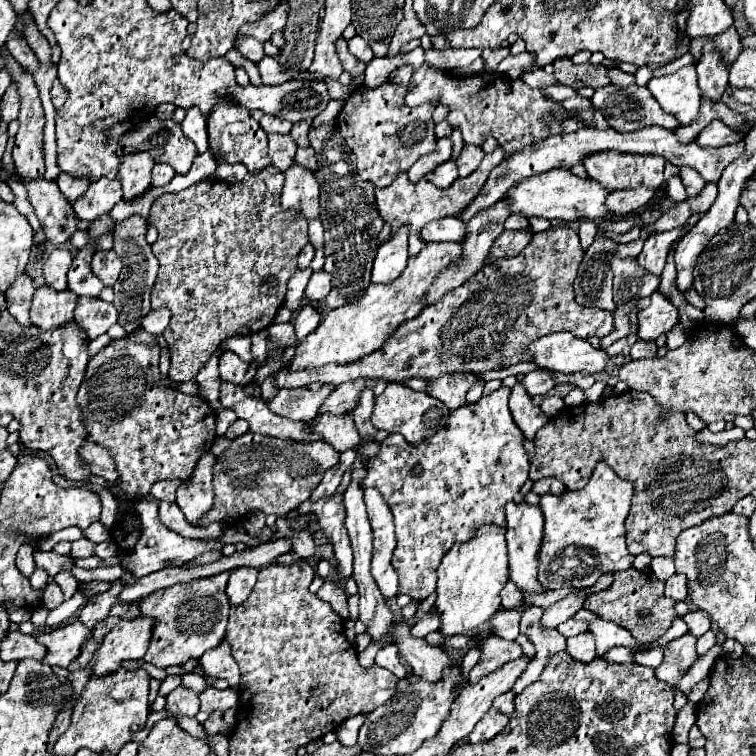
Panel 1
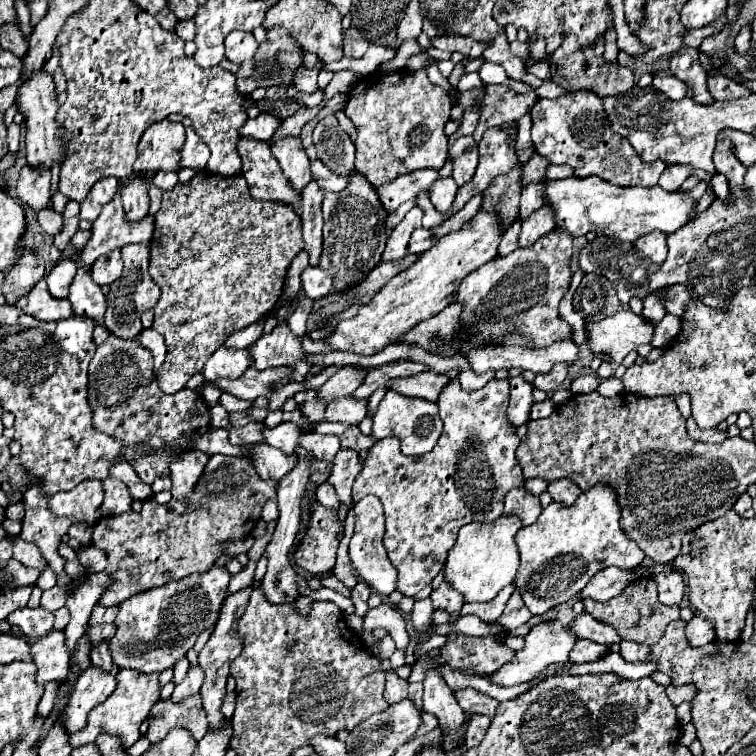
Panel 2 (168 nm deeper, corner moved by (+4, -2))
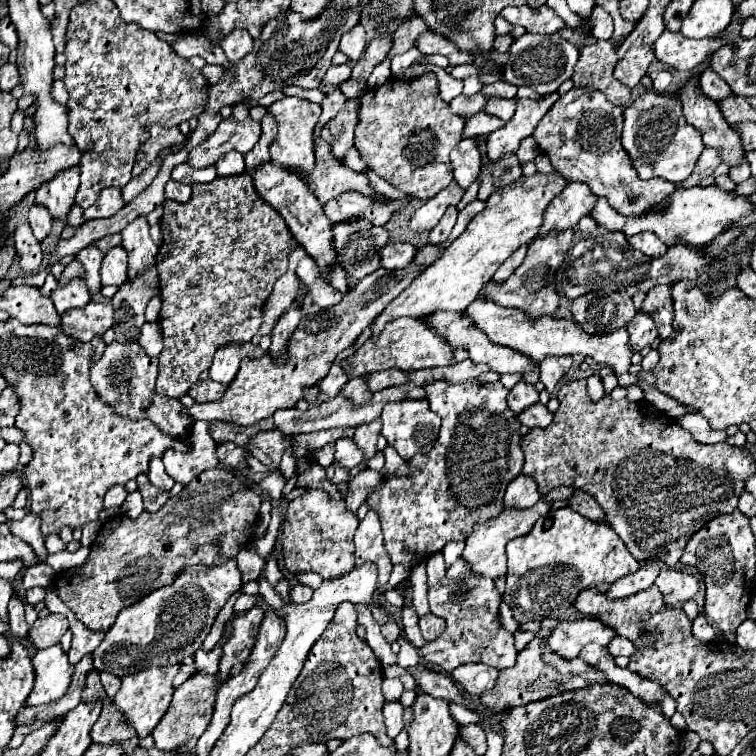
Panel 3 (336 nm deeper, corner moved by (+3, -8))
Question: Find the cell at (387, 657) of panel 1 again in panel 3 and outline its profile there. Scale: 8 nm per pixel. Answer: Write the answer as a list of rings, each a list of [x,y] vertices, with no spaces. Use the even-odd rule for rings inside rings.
[[[387,702],[383,706],[383,716],[385,716],[385,726],[387,726],[387,736],[395,738],[405,726],[401,702]]]

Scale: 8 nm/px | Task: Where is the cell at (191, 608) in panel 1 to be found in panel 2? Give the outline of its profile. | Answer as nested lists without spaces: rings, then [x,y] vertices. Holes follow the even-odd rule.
[[[210,568],[204,574],[192,574],[182,580],[172,580],[148,592],[134,594],[120,604],[116,618],[116,634],[110,640],[110,652],[120,668],[138,672],[164,672],[172,668],[194,646],[196,638],[216,624],[230,582],[226,568]]]

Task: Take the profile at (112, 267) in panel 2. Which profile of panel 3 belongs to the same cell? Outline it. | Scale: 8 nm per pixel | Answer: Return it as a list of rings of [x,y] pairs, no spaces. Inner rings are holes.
[[[115,246],[105,254],[101,264],[101,284],[121,286],[127,282],[127,252],[123,246]]]

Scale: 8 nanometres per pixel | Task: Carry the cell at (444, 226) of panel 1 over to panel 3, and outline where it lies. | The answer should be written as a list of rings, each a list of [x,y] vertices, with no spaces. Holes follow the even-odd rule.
[[[389,242],[385,244],[385,248],[381,248],[379,256],[381,256],[381,268],[401,270],[413,260],[415,246],[405,244],[405,242]]]

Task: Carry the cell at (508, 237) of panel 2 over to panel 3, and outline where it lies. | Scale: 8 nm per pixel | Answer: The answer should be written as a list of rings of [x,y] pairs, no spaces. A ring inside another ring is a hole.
[[[519,248],[513,256],[509,256],[509,260],[505,260],[505,264],[501,264],[501,268],[493,274],[493,278],[491,278],[491,282],[505,282],[519,266],[521,266],[521,262],[525,260],[525,254],[527,254],[527,248]]]

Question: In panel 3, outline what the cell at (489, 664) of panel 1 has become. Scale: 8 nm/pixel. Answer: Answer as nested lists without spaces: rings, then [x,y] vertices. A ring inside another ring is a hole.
[[[459,558],[447,568],[443,580],[429,588],[431,614],[443,618],[447,622],[447,628],[439,638],[427,642],[419,650],[421,660],[445,672],[451,672],[453,668],[467,662],[483,662],[497,670],[513,666],[517,650],[513,646],[513,634],[501,626],[499,606],[501,594],[497,592],[493,580],[475,574],[469,568],[469,564],[465,564],[465,560]]]

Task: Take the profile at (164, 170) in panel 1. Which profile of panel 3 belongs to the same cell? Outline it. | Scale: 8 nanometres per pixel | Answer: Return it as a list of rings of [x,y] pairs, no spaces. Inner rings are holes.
[[[169,180],[167,186],[165,186],[165,198],[185,204],[185,202],[191,200],[191,188],[185,186],[185,184],[177,184],[175,180]]]

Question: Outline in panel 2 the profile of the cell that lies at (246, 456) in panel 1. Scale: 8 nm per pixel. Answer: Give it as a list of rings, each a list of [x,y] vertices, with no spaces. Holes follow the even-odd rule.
[[[216,454],[210,456],[200,484],[196,484],[188,502],[170,500],[162,506],[156,500],[146,500],[140,514],[128,510],[118,516],[100,518],[94,526],[92,544],[106,552],[110,562],[106,572],[114,576],[114,582],[102,594],[100,604],[120,604],[138,592],[210,570],[214,560],[222,554],[220,542],[248,536],[252,524],[260,518],[264,504],[276,498],[278,484],[278,480],[262,480],[258,476],[252,454]]]

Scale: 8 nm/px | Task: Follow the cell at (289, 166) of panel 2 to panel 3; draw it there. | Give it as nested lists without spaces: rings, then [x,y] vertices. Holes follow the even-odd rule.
[[[283,96],[275,104],[267,108],[267,112],[277,122],[277,136],[271,142],[271,158],[275,164],[285,168],[297,168],[299,172],[311,172],[315,168],[315,156],[313,156],[313,130],[317,126],[317,120],[321,116],[321,106],[313,104],[309,100],[301,98],[289,98]]]

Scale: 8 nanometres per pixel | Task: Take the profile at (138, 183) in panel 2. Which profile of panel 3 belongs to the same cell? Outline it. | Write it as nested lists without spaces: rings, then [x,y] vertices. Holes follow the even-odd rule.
[[[137,218],[133,224],[129,224],[129,228],[125,228],[125,232],[121,232],[121,236],[123,236],[123,246],[129,254],[127,276],[129,276],[129,280],[135,280],[147,268],[155,266],[159,248],[149,236],[149,224],[145,218]]]

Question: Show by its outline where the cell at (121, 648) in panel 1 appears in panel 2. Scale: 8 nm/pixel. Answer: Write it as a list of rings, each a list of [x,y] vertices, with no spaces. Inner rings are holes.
[[[112,664],[112,670],[102,670],[100,666],[90,666],[86,668],[70,696],[70,702],[66,706],[66,730],[76,732],[84,726],[88,712],[104,702],[116,688],[116,674],[118,674],[118,664]]]

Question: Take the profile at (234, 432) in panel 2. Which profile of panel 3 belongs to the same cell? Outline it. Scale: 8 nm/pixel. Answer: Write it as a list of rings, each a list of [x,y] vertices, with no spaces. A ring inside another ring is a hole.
[[[261,432],[257,436],[251,438],[251,442],[261,448],[269,458],[271,458],[271,470],[277,470],[279,468],[279,462],[281,462],[281,456],[285,452],[285,444],[283,444],[283,434],[281,432]]]

